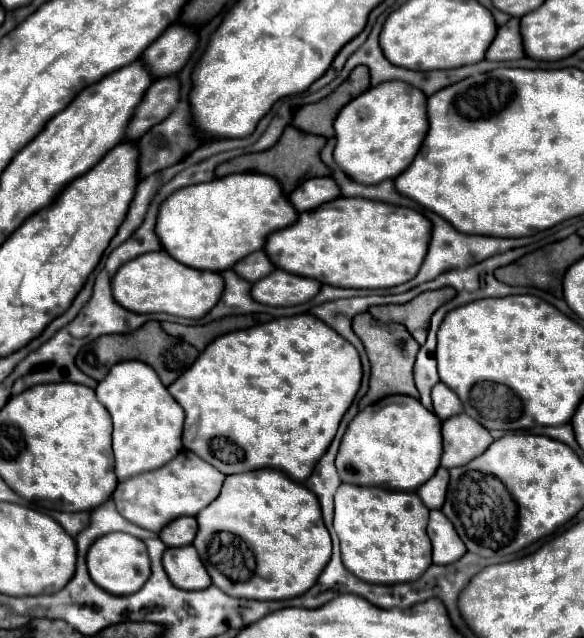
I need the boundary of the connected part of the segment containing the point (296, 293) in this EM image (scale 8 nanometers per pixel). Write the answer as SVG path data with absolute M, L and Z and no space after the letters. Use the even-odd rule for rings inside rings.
M272 270L268 278L252 284L252 298L266 306L296 306L312 300L320 290L320 282L288 274L284 270Z

